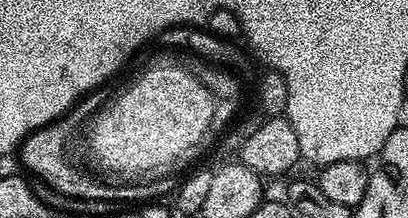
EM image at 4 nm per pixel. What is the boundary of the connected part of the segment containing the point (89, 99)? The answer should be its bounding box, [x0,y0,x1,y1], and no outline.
[18,91,174,202]

